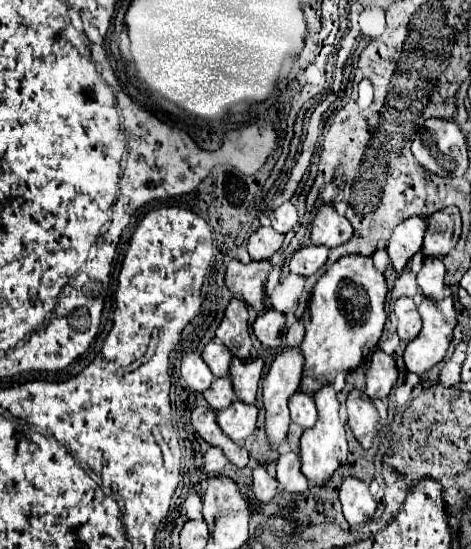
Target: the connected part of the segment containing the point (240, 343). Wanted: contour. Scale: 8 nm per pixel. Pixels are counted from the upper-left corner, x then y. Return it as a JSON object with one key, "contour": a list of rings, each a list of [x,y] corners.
{"contour":[[[231,299],[225,317],[217,329],[217,339],[229,347],[229,351],[247,359],[251,353],[251,337],[247,331],[247,305],[241,299]]]}

